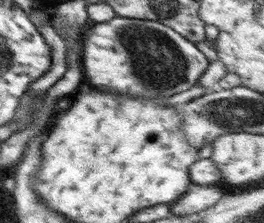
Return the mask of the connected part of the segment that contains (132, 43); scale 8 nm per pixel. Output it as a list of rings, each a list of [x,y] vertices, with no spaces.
[[[115,17],[109,22],[97,23],[91,27],[90,35],[89,29],[81,34],[81,43],[84,81],[105,91],[129,93],[135,97],[166,98],[187,91],[198,83],[210,62],[191,40],[161,22],[145,19]]]

